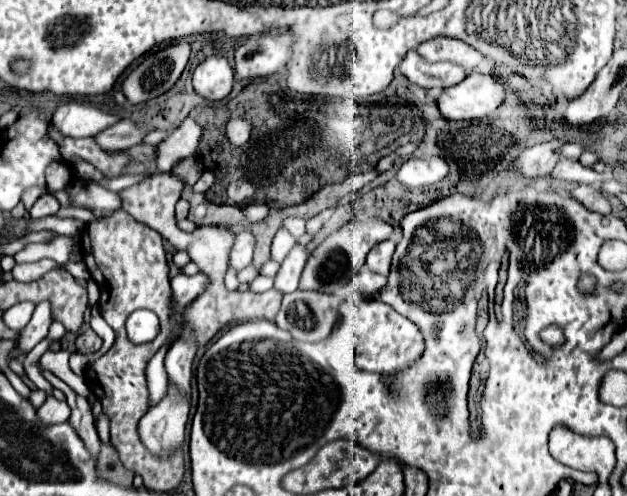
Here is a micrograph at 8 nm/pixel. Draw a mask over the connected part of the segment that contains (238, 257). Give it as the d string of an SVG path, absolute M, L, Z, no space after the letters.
M251 232L237 234L235 246L233 246L231 256L229 256L229 264L235 270L243 270L253 260L253 250L255 250L255 236Z

